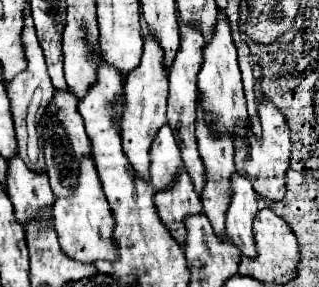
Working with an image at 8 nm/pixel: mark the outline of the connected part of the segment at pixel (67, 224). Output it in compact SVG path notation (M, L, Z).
M89 156L81 158L77 182L73 186L73 192L65 198L57 198L53 206L53 224L59 234L59 244L63 252L79 262L95 262L95 260L113 260L115 258L115 246L113 246L113 218L111 210L107 206L107 200L103 198L103 190L99 186L99 176L95 174L95 164Z

